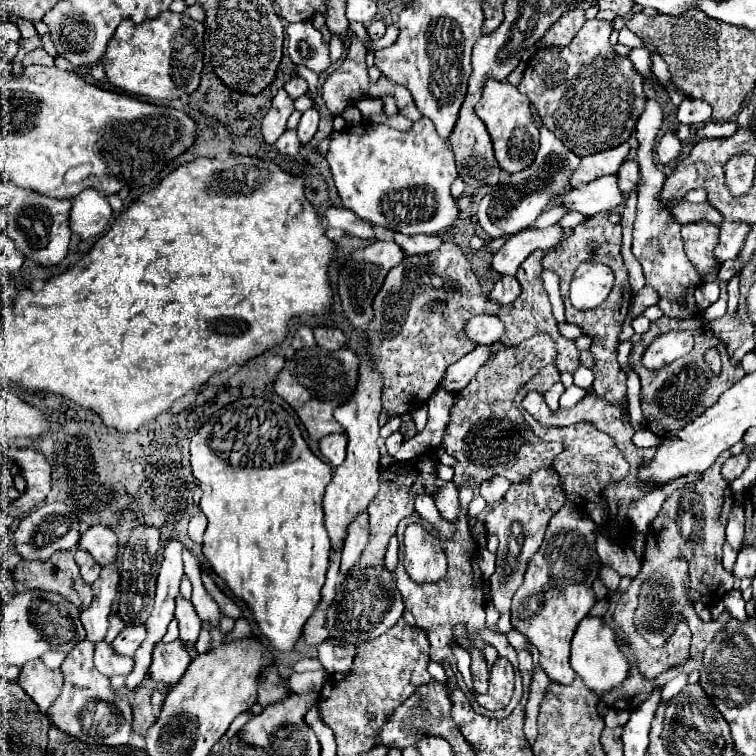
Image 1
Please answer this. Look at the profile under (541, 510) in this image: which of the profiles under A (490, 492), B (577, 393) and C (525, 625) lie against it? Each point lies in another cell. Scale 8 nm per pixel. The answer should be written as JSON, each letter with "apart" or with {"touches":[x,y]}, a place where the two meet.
{"A":{"touches":[503,495]},"B":"apart","C":{"touches":[526,567]}}

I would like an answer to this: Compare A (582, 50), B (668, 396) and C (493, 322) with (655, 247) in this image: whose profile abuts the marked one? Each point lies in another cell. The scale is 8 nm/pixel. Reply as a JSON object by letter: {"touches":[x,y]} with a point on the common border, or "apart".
{"A":{"touches":[640,114]},"B":{"touches":[688,317]},"C":"apart"}

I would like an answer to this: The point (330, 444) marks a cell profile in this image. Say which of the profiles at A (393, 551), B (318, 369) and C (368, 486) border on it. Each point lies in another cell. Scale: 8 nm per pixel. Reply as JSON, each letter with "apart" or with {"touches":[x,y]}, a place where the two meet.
{"A":"apart","B":{"touches":[331,434]},"C":{"touches":[346,451]}}

